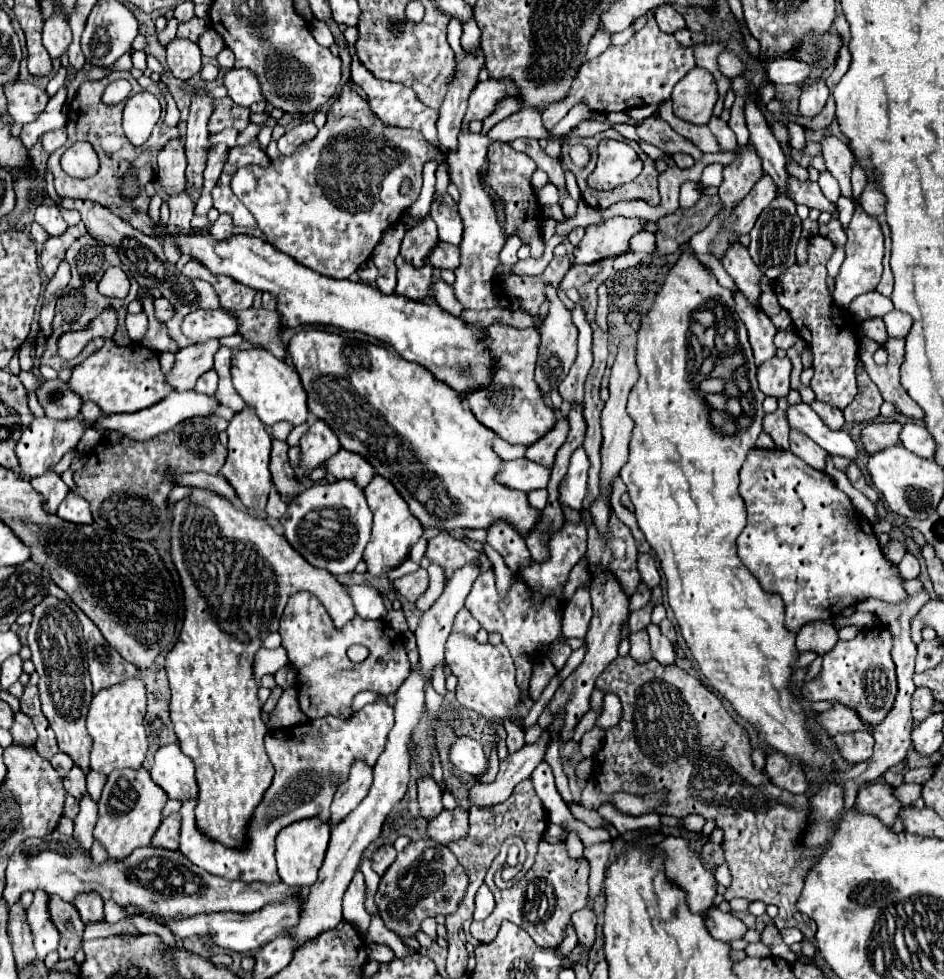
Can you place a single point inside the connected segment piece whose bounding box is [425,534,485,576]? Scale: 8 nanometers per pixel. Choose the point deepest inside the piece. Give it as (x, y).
(448, 552)

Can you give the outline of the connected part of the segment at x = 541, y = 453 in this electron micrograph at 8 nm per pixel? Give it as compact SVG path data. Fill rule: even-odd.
M555 410L555 414L557 414L557 424L553 426L553 430L547 432L535 444L531 444L525 452L527 460L533 460L533 462L537 462L541 466L547 466L547 468L553 466L555 454L557 454L559 446L565 442L565 436L567 436L567 420L561 418L559 410Z

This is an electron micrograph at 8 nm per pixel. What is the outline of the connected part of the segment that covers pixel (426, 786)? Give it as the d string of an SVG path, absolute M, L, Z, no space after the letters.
M421 778L419 780L419 816L425 818L425 820L433 820L441 810L443 810L443 804L441 804L441 788L435 784L433 778Z

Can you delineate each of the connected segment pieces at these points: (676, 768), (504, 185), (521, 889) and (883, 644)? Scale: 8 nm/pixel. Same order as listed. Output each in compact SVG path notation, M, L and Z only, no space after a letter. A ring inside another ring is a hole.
M631 656L615 658L603 674L597 678L597 688L605 692L613 692L621 698L623 718L615 728L607 730L603 748L595 756L593 774L603 794L629 792L635 796L645 796L649 792L667 790L661 798L661 806L655 808L659 816L675 816L683 818L687 814L699 814L705 820L713 820L717 828L723 830L721 848L725 852L725 862L731 874L731 886L723 894L725 900L735 896L747 900L761 900L765 904L775 904L779 908L775 916L775 926L779 930L787 926L795 926L803 932L805 940L813 942L815 924L803 920L797 912L795 904L801 896L803 880L797 880L799 866L799 838L805 836L809 828L809 792L791 794L787 790L777 788L763 770L757 770L751 760L751 742L749 734L739 726L723 708L721 700L705 688L697 678L689 676L677 666L661 666L657 660L647 664L637 664ZM647 776L647 784L641 786L637 780ZM729 798L769 798L765 808L733 808Z
M491 142L487 150L487 168L485 168L485 182L493 188L497 198L503 202L505 210L505 234L519 236L523 244L529 244L533 256L543 256L543 238L541 238L541 204L531 188L531 174L535 172L537 164L525 154L513 150L509 144Z
M541 840L533 868L513 888L499 890L499 888L495 888L493 880L489 880L489 878L485 880L485 884L491 888L491 892L495 896L497 906L487 920L471 924L471 936L479 942L493 942L499 932L501 920L509 920L509 922L517 924L519 928L523 928L537 946L557 948L563 940L571 914L577 910L583 910L587 906L587 900L589 900L587 878L589 878L587 860L583 860L583 862L571 860L563 842L547 844L545 840Z
M861 630L849 642L837 642L837 646L823 656L823 672L817 680L803 684L801 696L811 702L837 702L859 714L859 718L875 728L893 708L897 694L895 664L891 660L891 636L889 630Z

